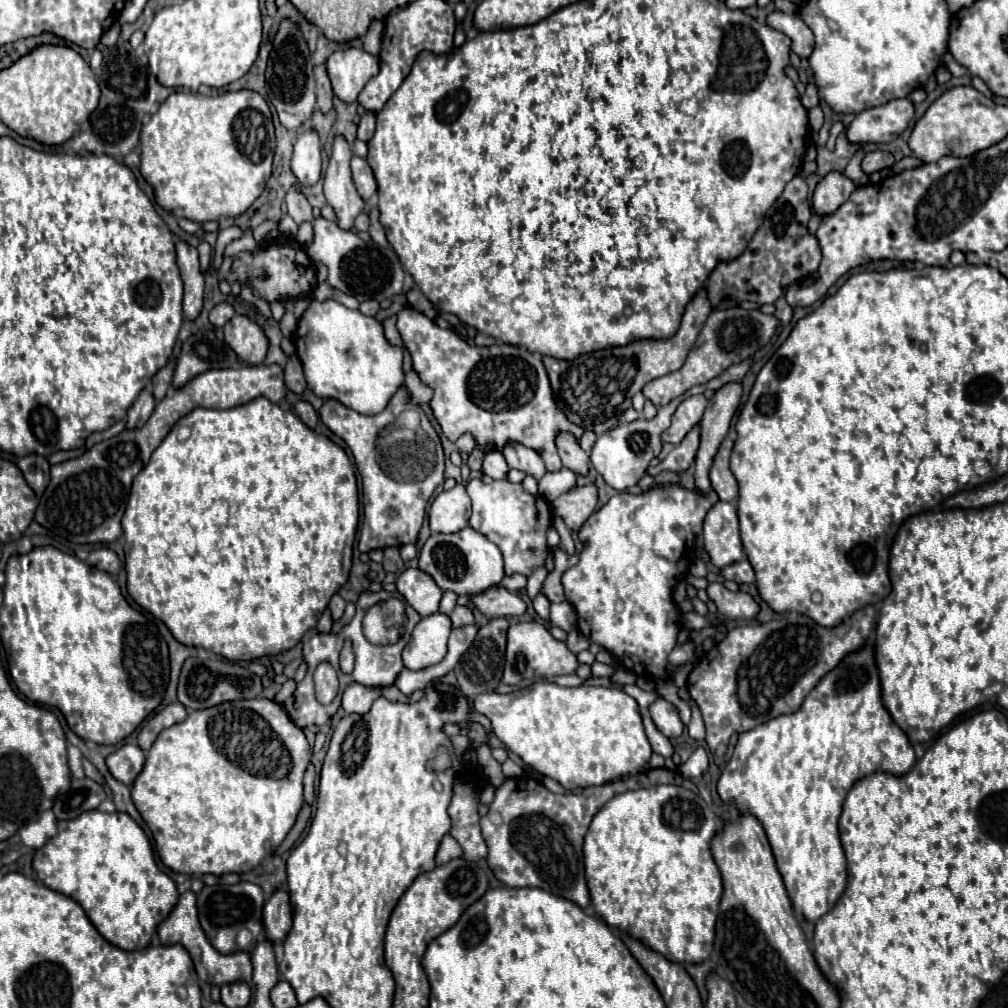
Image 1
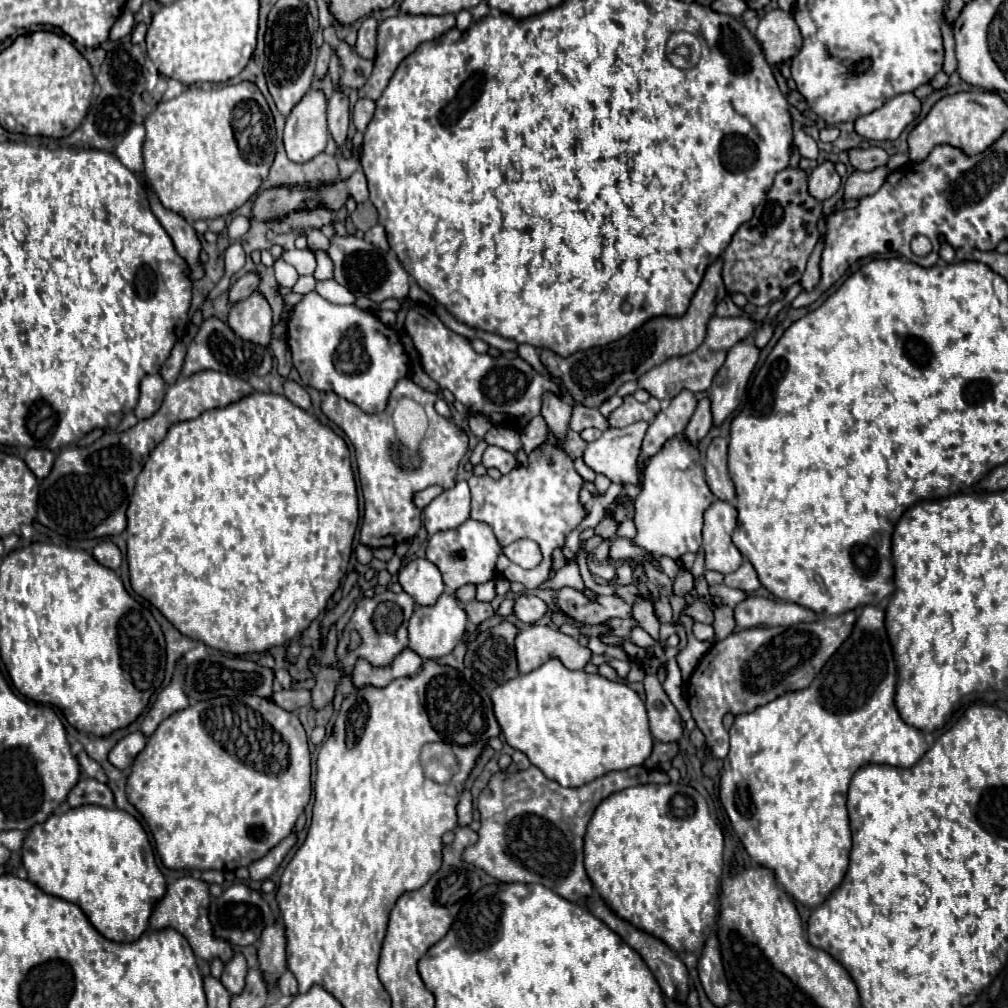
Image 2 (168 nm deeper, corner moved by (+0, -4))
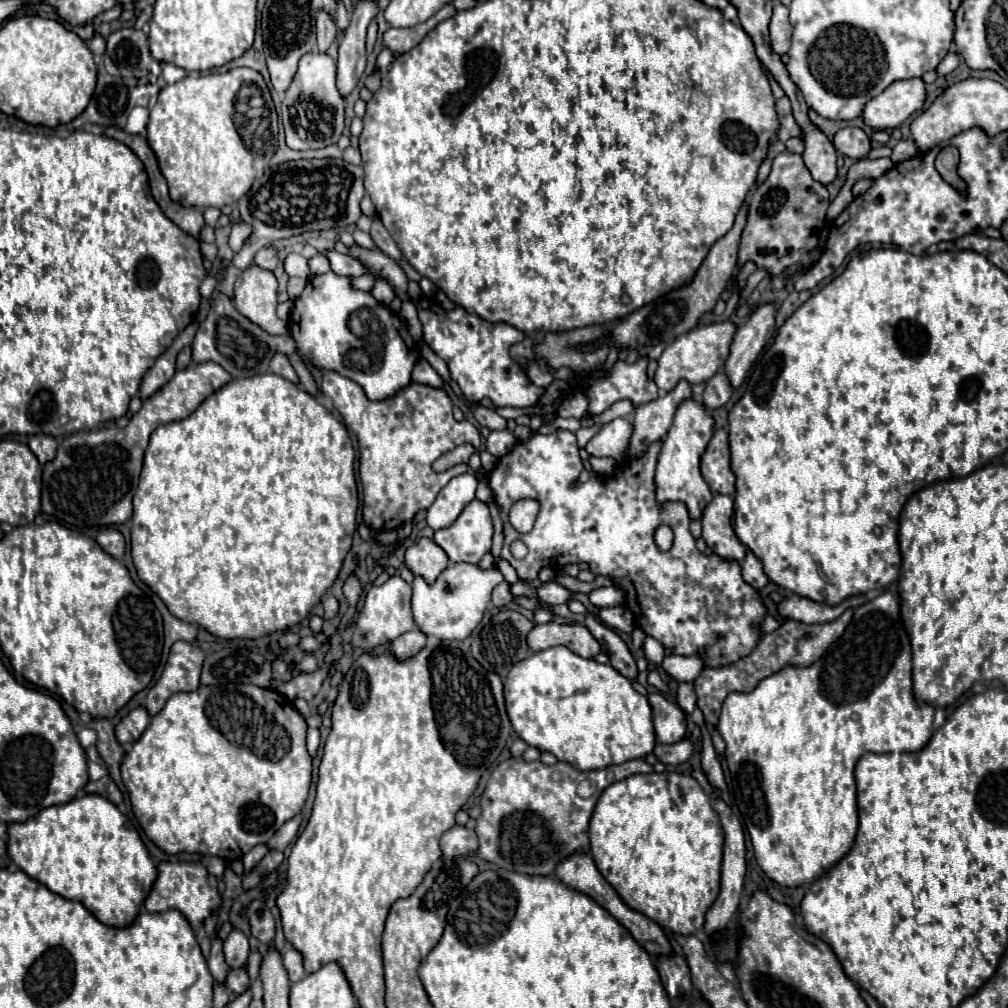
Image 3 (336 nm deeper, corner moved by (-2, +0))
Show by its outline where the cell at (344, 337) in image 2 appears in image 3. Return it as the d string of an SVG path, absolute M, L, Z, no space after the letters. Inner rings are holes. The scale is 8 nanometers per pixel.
M333 270L311 276L309 290L295 300L295 310L289 318L291 336L295 338L299 352L311 360L317 368L331 368L341 376L347 376L363 386L369 400L385 400L411 384L411 370L419 360L419 348L411 338L405 322L393 314L387 306L379 304L371 292L361 292L351 286L349 276L339 276Z

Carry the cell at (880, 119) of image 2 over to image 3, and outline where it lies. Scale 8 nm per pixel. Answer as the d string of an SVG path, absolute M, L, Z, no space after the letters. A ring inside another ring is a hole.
M921 78L897 80L887 86L879 96L867 102L863 120L875 130L897 128L915 110L921 110L925 102L925 84Z

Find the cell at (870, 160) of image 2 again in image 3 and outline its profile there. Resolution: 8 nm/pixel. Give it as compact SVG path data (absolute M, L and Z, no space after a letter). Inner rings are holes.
M847 126L847 128L841 128L835 136L833 136L833 144L835 148L849 156L849 158L855 158L855 160L861 160L867 156L867 152L871 150L869 146L869 136L857 128L857 126Z

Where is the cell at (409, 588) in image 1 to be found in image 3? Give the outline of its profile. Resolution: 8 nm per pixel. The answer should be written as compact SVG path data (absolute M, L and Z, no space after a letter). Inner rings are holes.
M421 538L417 544L407 548L405 566L425 580L435 580L443 568L447 568L449 558L445 550L433 542L433 538Z

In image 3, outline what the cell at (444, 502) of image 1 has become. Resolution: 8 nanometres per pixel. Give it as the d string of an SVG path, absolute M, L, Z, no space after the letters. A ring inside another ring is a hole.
M461 474L455 476L435 498L431 508L427 510L427 524L433 530L441 530L451 526L459 512L465 508L467 500L475 498L475 488L477 488L477 478L473 474Z

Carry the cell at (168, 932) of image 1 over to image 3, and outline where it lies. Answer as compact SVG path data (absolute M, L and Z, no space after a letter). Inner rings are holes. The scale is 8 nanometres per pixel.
M161 862L157 866L157 880L143 902L147 912L179 910L195 930L201 928L203 920L219 906L221 896L217 892L217 878L201 862Z

